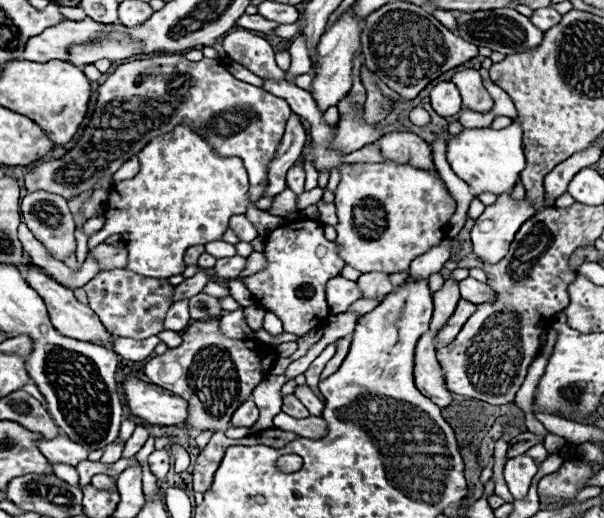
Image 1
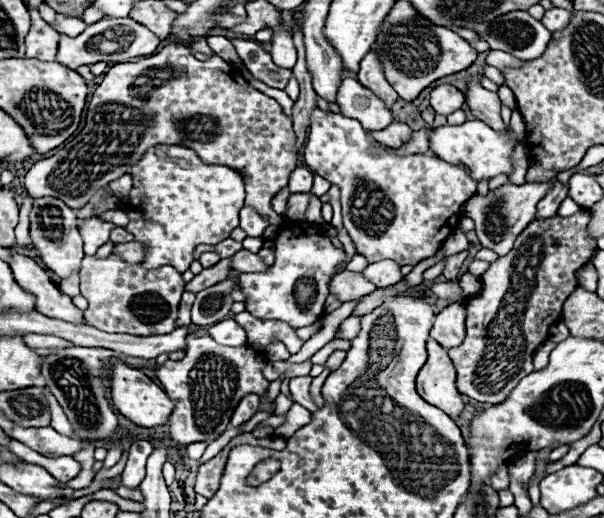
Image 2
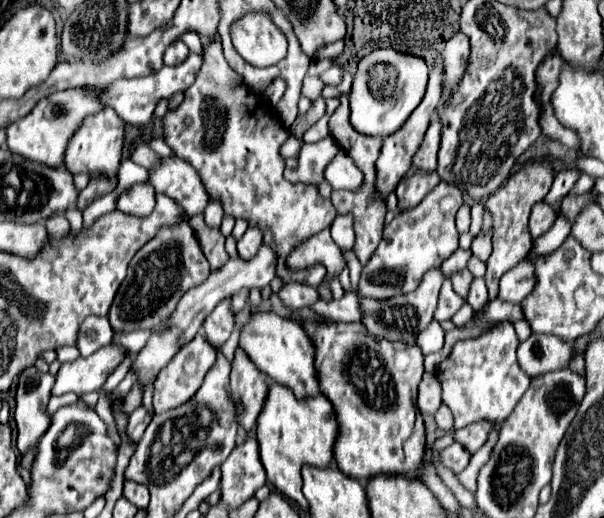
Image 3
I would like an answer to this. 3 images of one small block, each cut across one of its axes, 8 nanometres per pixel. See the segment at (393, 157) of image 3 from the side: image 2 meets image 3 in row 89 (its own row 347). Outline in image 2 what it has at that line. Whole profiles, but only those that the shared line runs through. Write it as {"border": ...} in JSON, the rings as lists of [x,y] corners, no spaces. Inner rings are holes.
{"border":[[[432,338],[428,340],[428,362],[418,372],[416,388],[428,404],[444,410],[452,418],[458,418],[464,410],[464,402],[456,388],[456,370],[452,360]]]}

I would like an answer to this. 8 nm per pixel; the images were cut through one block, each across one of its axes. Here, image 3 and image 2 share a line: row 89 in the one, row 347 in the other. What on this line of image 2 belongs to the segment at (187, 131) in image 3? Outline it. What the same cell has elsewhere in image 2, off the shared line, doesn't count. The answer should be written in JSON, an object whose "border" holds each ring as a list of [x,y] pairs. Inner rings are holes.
{"border":[[[204,328],[188,336],[188,352],[184,360],[168,360],[156,368],[166,394],[174,402],[170,416],[170,436],[174,448],[186,448],[192,442],[212,442],[226,428],[228,418],[246,394],[264,394],[270,382],[258,370],[258,352],[248,346],[222,346],[216,344]]]}

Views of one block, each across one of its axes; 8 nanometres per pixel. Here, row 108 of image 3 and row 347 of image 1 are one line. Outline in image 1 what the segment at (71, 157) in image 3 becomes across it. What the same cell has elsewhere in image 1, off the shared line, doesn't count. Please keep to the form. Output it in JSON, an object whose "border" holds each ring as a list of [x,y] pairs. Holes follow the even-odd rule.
{"border":[[[38,270],[26,272],[24,278],[26,278],[26,282],[42,296],[42,300],[46,302],[46,308],[48,308],[48,312],[50,312],[50,320],[52,320],[54,328],[56,328],[60,334],[64,334],[64,336],[68,336],[68,338],[92,342],[92,344],[98,344],[98,346],[104,346],[104,348],[112,350],[112,338],[114,338],[114,336],[102,326],[102,322],[96,318],[96,314],[94,314],[86,304],[82,304],[82,302],[78,302],[78,300],[74,298],[74,294],[72,294],[70,288],[58,284],[56,280],[52,280],[50,276],[46,276],[46,274],[38,272]]]}

